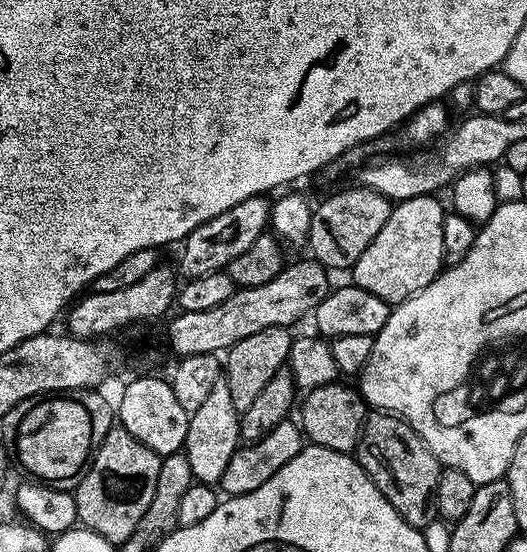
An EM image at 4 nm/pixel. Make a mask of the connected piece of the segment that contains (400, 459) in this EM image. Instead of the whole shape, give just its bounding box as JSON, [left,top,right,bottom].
[355,410,442,529]

